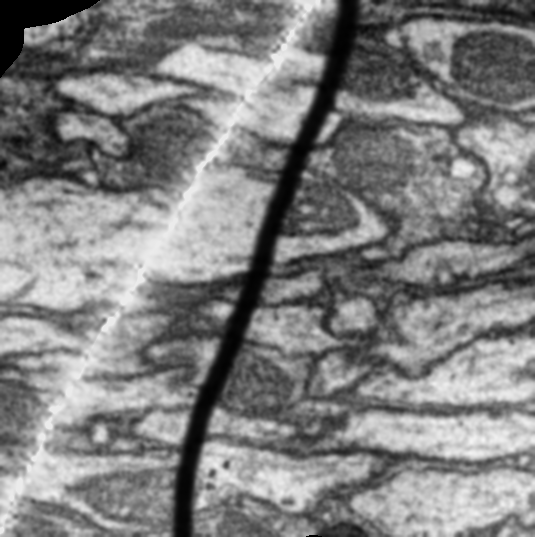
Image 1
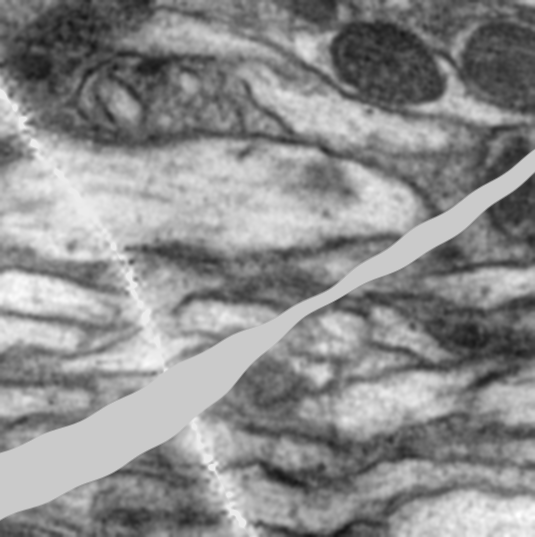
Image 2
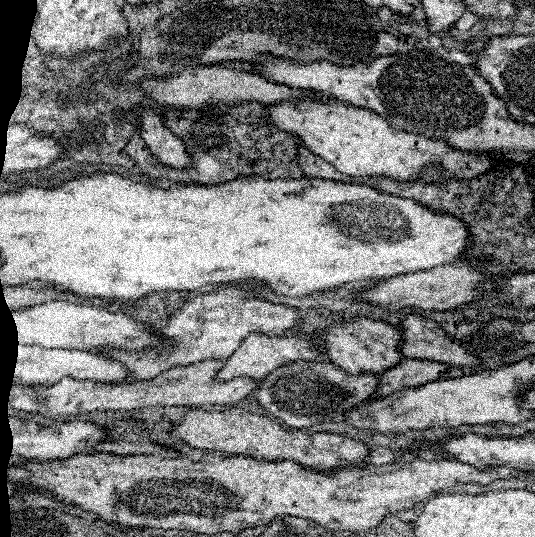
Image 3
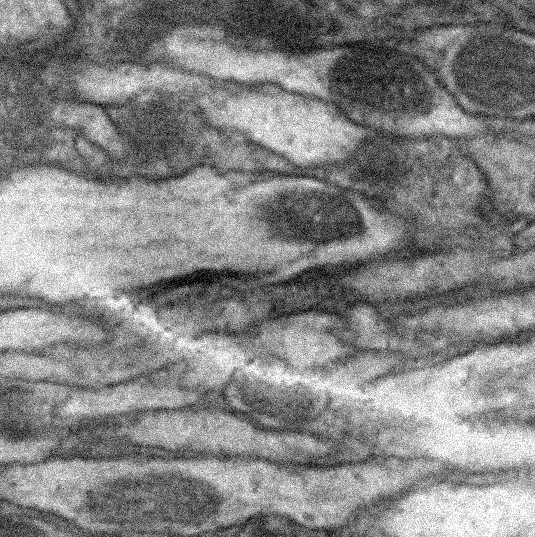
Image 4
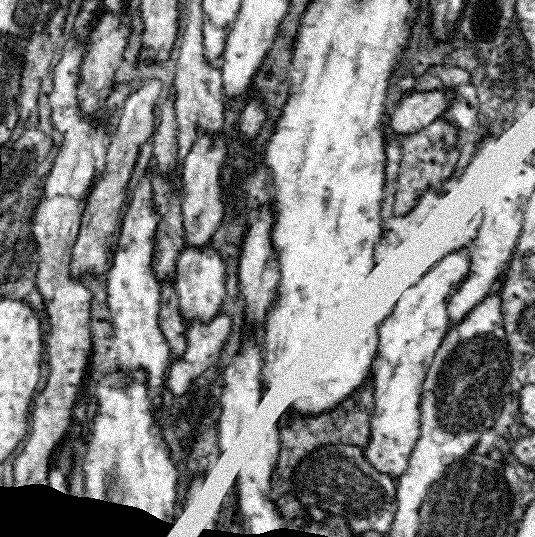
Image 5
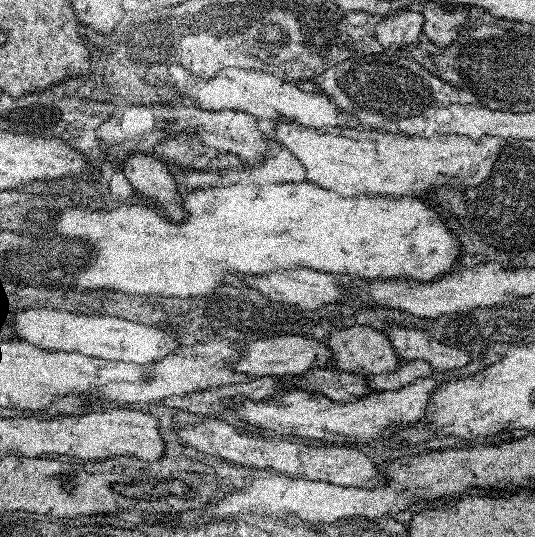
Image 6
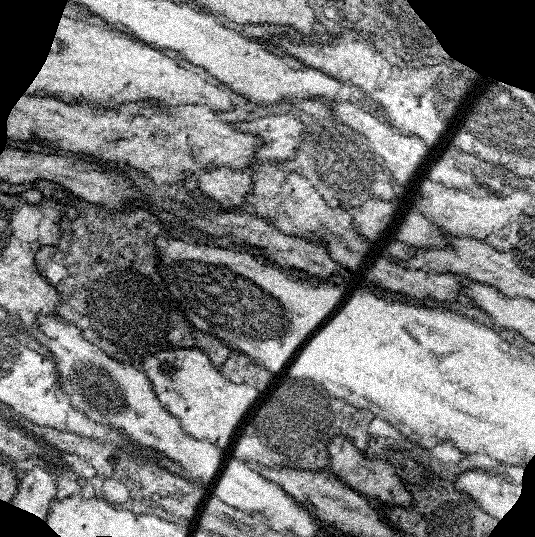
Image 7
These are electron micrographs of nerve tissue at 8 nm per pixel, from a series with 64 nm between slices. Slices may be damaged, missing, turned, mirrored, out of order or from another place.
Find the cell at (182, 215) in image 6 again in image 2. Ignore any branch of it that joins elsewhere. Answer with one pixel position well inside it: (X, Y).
(120, 104)

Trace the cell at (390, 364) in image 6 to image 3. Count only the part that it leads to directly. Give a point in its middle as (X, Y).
(364, 347)

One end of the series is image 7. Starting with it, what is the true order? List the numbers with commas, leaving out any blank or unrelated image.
7, 1, 4, 3, 2, 5, 6

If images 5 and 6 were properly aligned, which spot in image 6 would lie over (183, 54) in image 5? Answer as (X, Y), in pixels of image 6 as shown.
(134, 400)

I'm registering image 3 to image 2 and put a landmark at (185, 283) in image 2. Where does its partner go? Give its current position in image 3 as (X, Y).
(240, 324)

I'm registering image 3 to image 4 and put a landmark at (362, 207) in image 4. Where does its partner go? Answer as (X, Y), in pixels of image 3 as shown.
(411, 215)

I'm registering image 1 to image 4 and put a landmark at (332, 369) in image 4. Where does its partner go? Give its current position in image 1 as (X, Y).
(332, 359)

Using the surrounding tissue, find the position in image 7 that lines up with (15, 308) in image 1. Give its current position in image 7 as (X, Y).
(494, 332)

